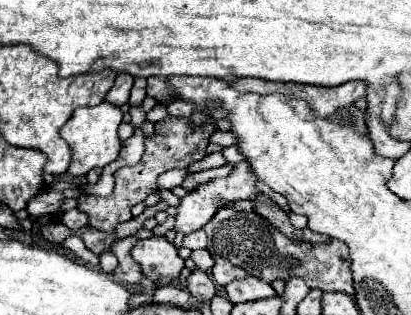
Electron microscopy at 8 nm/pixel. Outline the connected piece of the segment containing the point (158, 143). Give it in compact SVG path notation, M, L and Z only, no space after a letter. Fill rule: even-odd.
M167 116L161 122L155 124L155 134L145 138L145 154L137 162L137 166L127 166L119 168L115 172L115 190L111 196L101 198L101 196L91 196L83 194L79 196L79 210L89 216L89 226L103 230L103 232L113 232L117 224L127 222L133 218L131 208L139 202L143 202L147 196L157 192L157 176L161 172L167 172L171 168L187 168L191 162L197 162L205 156L205 148L209 144L211 134L217 130L215 124L193 124L191 118L175 118Z

